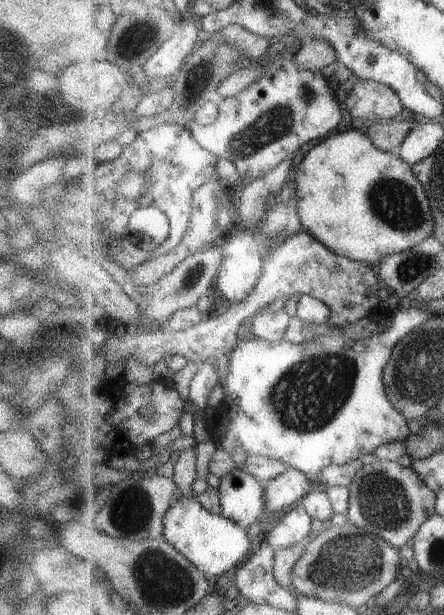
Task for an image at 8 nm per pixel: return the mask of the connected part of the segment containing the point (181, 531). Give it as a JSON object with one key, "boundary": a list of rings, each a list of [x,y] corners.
{"boundary":[[[178,495],[164,517],[164,524],[163,537],[211,579],[234,566],[240,567],[252,548],[252,539],[242,525],[221,513],[210,512],[196,496]]]}

